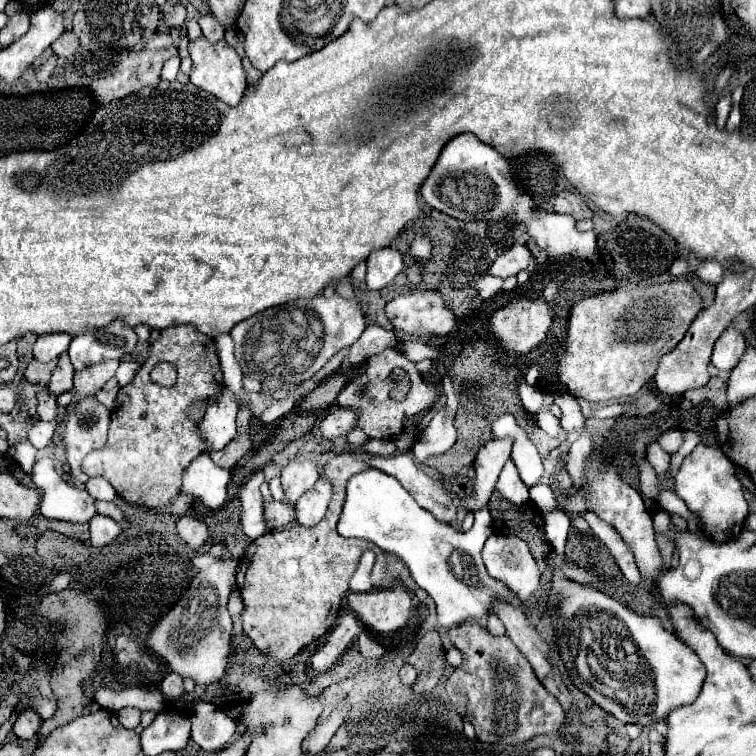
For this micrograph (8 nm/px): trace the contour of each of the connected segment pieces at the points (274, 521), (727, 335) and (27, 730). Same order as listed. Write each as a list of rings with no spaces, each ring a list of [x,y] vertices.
[[[270,502],[264,508],[264,518],[266,518],[266,524],[286,526],[286,524],[292,524],[296,520],[296,510],[284,502]]]
[[[728,326],[714,344],[712,364],[718,370],[732,370],[738,364],[744,348],[746,348],[746,340],[742,332],[736,326]]]
[[[24,710],[20,714],[20,718],[14,724],[14,734],[20,740],[30,740],[32,736],[36,736],[38,728],[40,728],[40,716],[34,710]]]

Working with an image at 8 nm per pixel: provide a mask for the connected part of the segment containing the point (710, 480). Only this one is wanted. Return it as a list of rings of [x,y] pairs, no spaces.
[[[698,444],[692,454],[688,454],[674,474],[674,492],[686,502],[690,512],[698,514],[704,524],[704,534],[710,540],[726,542],[734,540],[748,516],[748,504],[744,498],[742,484],[736,478],[734,464],[726,458],[720,448],[712,448],[706,444]]]

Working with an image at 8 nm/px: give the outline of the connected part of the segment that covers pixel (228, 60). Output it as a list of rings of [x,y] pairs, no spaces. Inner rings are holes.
[[[204,36],[188,44],[188,52],[192,58],[192,72],[190,72],[190,82],[198,86],[200,90],[206,90],[226,102],[228,106],[236,106],[246,90],[246,72],[240,64],[240,56],[236,54],[234,48],[230,48],[224,40],[218,42],[208,42]]]

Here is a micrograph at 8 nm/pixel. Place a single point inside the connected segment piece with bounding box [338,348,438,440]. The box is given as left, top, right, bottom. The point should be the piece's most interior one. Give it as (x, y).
(391, 390)

